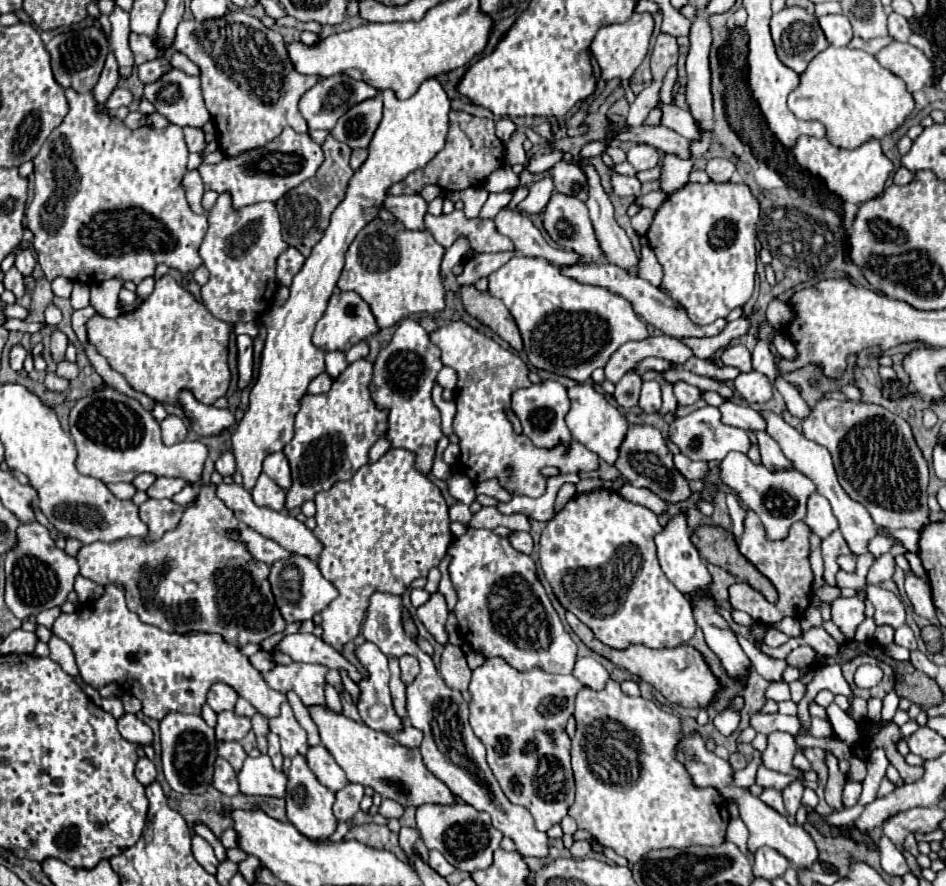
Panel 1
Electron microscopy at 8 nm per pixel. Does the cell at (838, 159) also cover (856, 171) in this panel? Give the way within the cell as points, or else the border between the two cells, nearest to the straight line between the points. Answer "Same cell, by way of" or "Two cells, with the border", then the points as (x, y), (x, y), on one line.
Same cell, by way of (848, 163)

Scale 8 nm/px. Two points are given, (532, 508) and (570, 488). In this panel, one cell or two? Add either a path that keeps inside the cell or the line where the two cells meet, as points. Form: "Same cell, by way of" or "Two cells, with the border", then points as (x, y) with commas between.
Two cells, with the border (557, 512), (555, 510), (555, 500), (558, 491), (560, 490), (560, 487), (567, 482), (572, 482), (576, 484)

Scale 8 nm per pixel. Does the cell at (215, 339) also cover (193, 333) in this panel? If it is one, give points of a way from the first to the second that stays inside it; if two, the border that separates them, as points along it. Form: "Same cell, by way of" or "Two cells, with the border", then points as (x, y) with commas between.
Same cell, by way of (203, 327)

